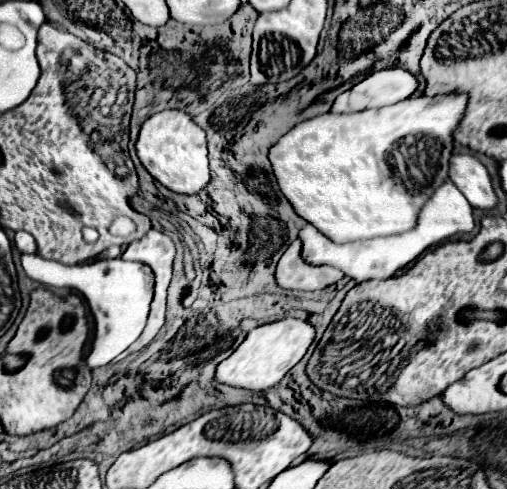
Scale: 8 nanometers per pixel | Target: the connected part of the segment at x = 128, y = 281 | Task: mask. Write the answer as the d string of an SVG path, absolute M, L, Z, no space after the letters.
M21 254L21 264L29 278L47 284L51 288L71 288L85 296L95 320L95 338L91 352L85 358L89 368L99 368L113 362L123 350L127 350L143 332L153 298L155 276L149 266L141 262L127 262L123 258L97 260L77 266L65 266L53 260L45 260L39 254Z

